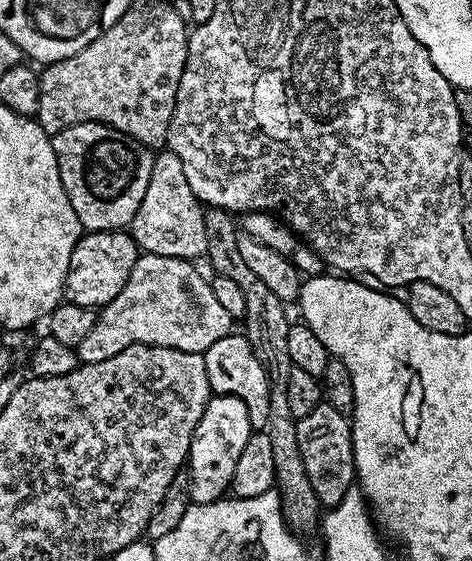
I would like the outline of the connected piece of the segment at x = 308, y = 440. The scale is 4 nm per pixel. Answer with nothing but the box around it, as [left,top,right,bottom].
[296,403,356,507]

